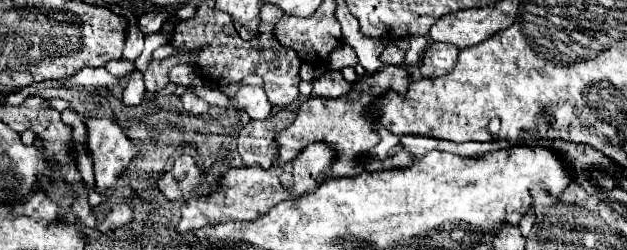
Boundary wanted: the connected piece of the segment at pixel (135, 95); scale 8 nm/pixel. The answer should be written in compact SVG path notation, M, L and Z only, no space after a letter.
M134 71L130 81L123 92L123 101L126 106L138 106L143 100L145 93L145 85L143 74L139 71Z

